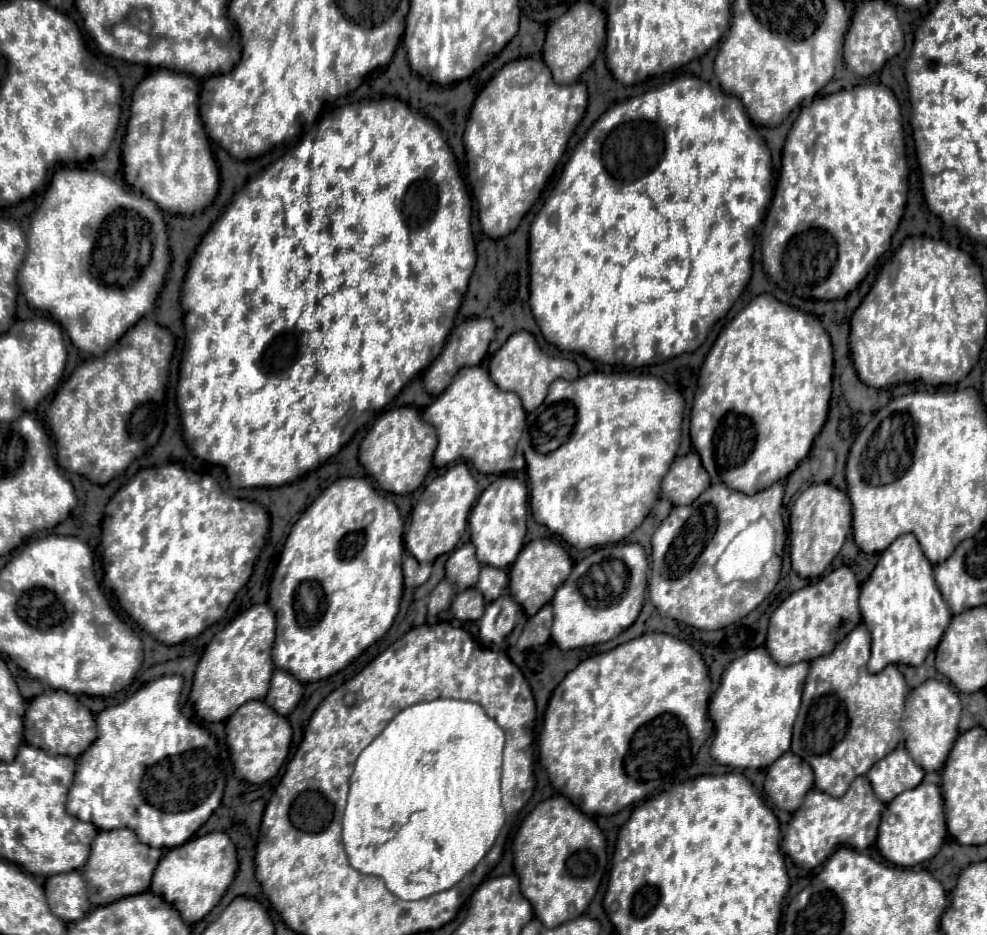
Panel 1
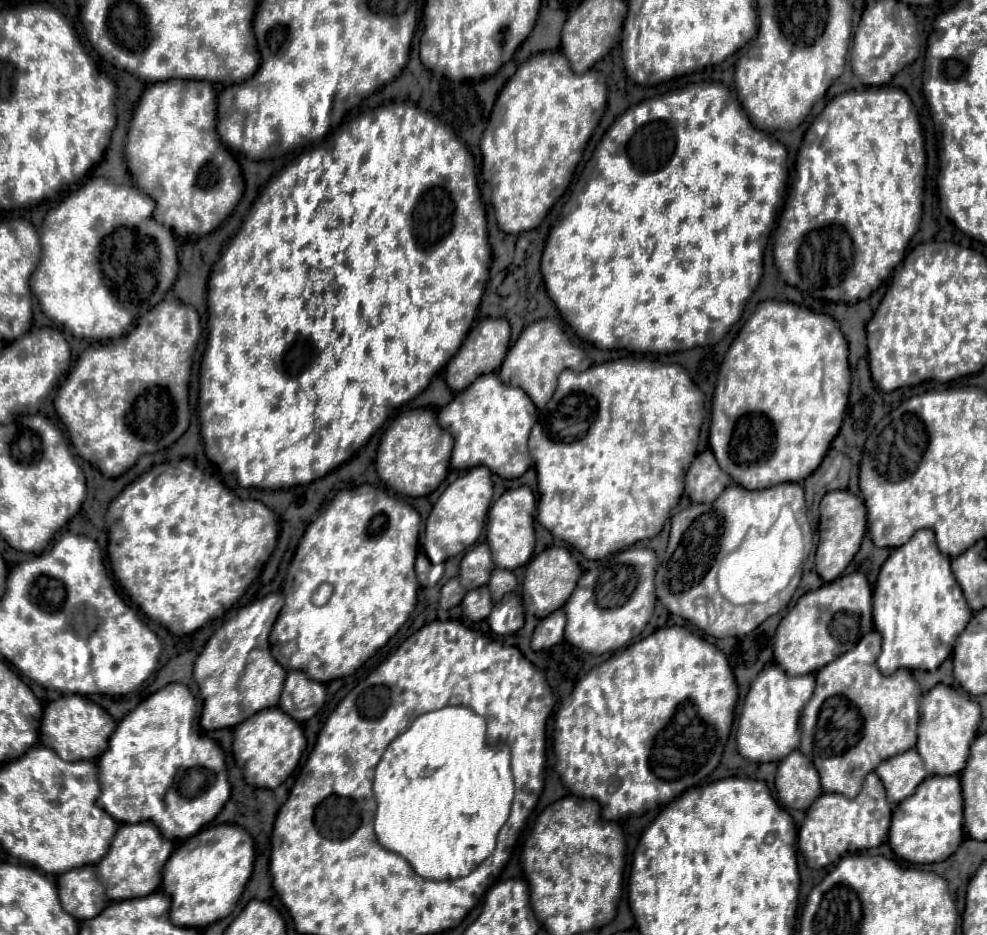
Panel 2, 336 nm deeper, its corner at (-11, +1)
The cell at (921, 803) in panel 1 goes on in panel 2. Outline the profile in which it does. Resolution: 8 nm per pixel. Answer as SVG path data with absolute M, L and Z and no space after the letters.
M927 777L909 799L893 811L889 845L893 853L913 865L939 863L951 857L963 839L963 797L959 777Z

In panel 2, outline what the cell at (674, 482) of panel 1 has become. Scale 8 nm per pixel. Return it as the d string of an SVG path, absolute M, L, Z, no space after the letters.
M707 449L699 453L685 475L685 493L693 503L715 501L731 483L731 477L721 471L713 453Z

